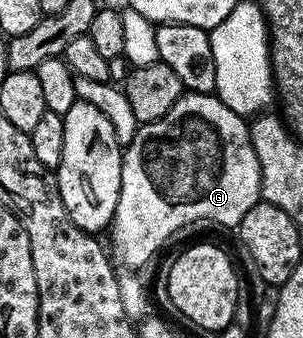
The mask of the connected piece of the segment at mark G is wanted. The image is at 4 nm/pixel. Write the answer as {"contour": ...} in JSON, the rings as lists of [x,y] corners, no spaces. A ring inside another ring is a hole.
{"contour":[[[185,92],[174,104],[174,108],[170,108],[170,112],[166,112],[166,116],[162,116],[153,122],[137,125],[134,140],[130,140],[130,144],[123,147],[122,150],[124,156],[122,160],[122,188],[118,196],[118,208],[114,212],[110,227],[110,235],[112,234],[111,257],[121,267],[124,265],[123,269],[125,271],[139,271],[139,266],[146,265],[163,248],[164,241],[171,234],[176,234],[179,230],[184,230],[187,226],[194,225],[195,222],[217,222],[220,226],[239,227],[242,216],[246,216],[246,212],[250,212],[250,208],[254,208],[254,204],[261,201],[260,165],[258,164],[258,156],[254,156],[254,144],[248,135],[248,128],[249,123],[241,115],[235,114],[230,108],[226,108],[224,101],[221,98],[217,98],[215,93],[194,94],[191,92]]]}

